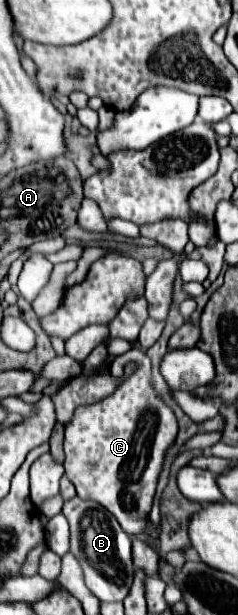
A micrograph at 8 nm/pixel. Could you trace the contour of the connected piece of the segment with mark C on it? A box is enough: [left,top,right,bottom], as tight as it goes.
[65,348,177,540]

